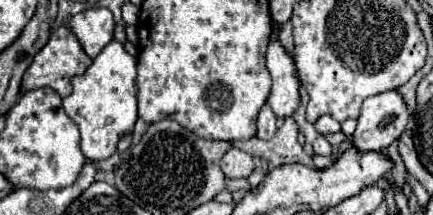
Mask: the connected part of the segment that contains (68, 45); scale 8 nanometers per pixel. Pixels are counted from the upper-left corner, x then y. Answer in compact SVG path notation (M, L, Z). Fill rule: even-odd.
M59 27L51 31L49 43L35 55L31 67L25 71L23 75L23 93L31 91L31 89L39 89L39 87L51 87L55 89L61 97L67 97L71 93L71 79L75 75L83 75L85 69L91 65L91 57L87 57L87 53L83 53L77 37L71 33L71 29L67 27Z

